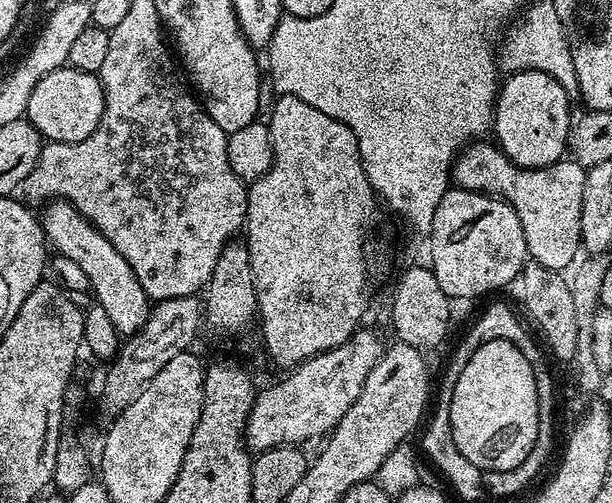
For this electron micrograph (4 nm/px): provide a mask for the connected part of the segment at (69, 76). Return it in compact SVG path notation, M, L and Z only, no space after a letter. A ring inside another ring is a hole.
M66 66L39 78L35 90L31 90L25 116L46 141L74 144L83 142L83 138L97 129L104 109L105 91L100 75Z

